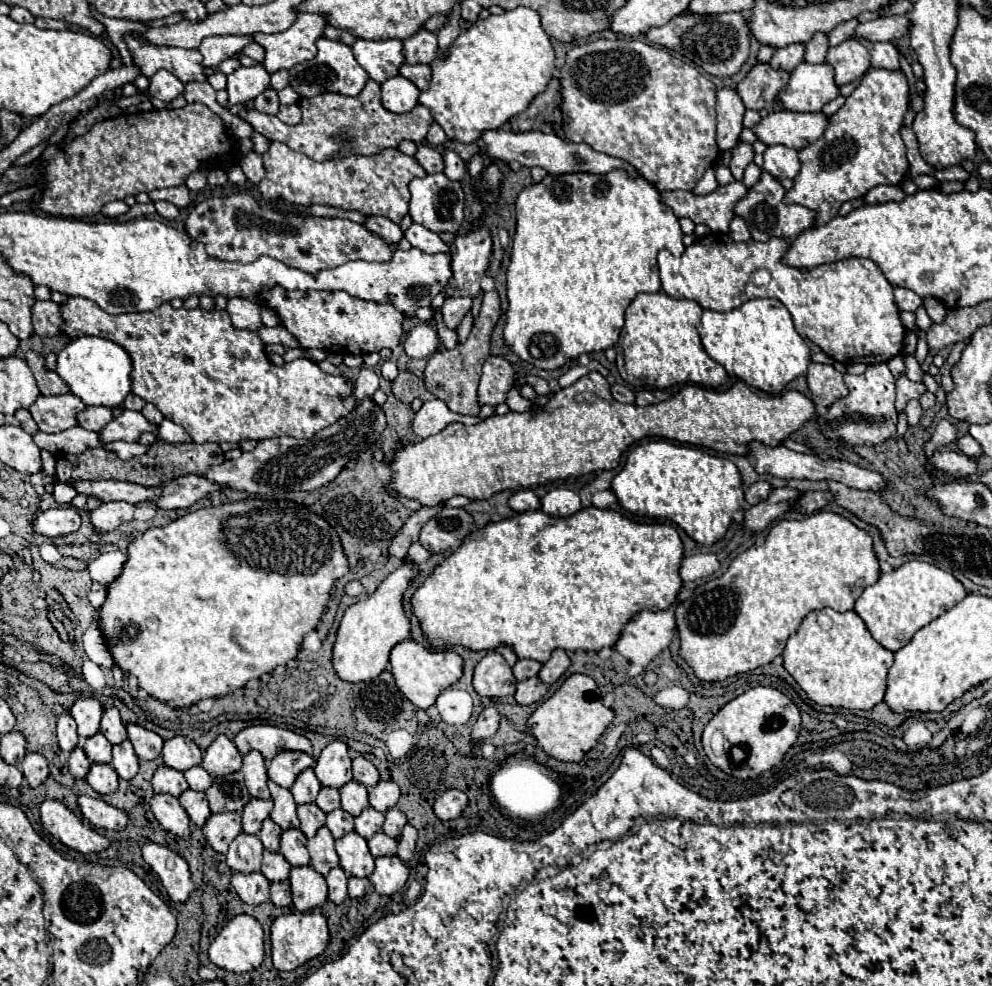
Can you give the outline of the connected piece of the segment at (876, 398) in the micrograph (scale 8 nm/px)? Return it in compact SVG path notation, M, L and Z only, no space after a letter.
M887 363L869 365L863 375L845 375L849 395L835 401L829 411L817 417L821 431L827 437L841 437L849 445L879 445L895 435L897 431L897 409L895 409L895 377Z

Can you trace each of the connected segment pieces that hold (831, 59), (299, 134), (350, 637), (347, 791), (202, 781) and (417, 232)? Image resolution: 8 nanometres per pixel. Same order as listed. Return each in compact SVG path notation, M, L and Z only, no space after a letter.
M855 37L827 51L827 63L831 63L835 69L837 85L845 85L849 81L861 79L863 73L871 67L869 61L871 61L871 55L867 47L863 47Z
M369 79L365 89L355 97L347 97L341 93L319 93L315 97L301 99L301 111L303 121L293 127L285 125L277 116L259 113L257 109L249 109L247 105L241 107L239 117L251 123L251 127L269 141L281 141L287 147L301 151L315 161L347 155L373 155L381 149L397 147L403 139L423 143L433 123L431 111L425 105L417 105L411 113L403 115L387 111L381 105L381 87L373 79Z
M405 561L377 587L373 595L357 601L345 611L333 647L333 665L341 679L347 679L351 683L375 679L381 671L387 669L391 649L403 639L411 637L411 621L403 609L403 595L417 575L417 565Z
M349 781L345 783L341 789L341 807L351 813L351 815L359 815L359 811L363 811L363 807L367 807L367 787L359 781Z
M195 765L195 767L187 769L185 771L185 779L187 779L189 787L195 789L195 791L205 791L213 783L213 777L201 765Z
M411 223L411 227L405 231L405 239L413 247L417 247L417 249L421 249L425 253L449 253L449 247L439 239L439 235L425 229L419 223Z

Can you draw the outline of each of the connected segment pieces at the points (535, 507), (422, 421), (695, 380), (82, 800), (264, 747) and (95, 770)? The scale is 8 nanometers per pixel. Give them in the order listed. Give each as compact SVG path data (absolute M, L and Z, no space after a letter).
M523 489L523 491L517 491L509 499L509 507L519 513L525 513L525 511L539 511L541 503L539 503L539 497L531 489Z
M441 399L425 401L423 407L413 417L413 431L421 439L427 439L435 433L441 433L451 423L463 423L463 425L477 425L483 417L465 417L459 413L453 413Z
M663 291L639 293L625 311L625 325L621 329L621 339L615 347L617 369L623 381L629 383L633 389L667 389L671 385L681 385L681 383L703 385L707 389L717 389L719 385L723 385L727 379L727 371L705 353L697 333L701 313L703 313L701 305L691 299L675 299Z
M79 795L79 809L95 827L103 827L103 829L121 831L121 829L125 829L127 821L129 821L129 817L123 809L105 803L101 797Z
M251 725L245 727L237 737L233 739L237 749L245 755L251 749L261 751L261 755L269 761L273 759L279 751L291 749L291 751L305 751L311 753L311 741L299 733L293 733L283 727L275 725Z
M93 763L89 773L87 773L87 783L97 791L97 793L111 793L117 789L119 785L119 777L117 777L117 771L111 767L111 765L99 765L99 763Z

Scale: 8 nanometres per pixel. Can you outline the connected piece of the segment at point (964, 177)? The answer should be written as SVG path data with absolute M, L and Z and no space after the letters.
M961 165L935 170L934 172L934 177L939 183L942 183L943 181L961 181L965 183L969 179L969 176L970 174Z

